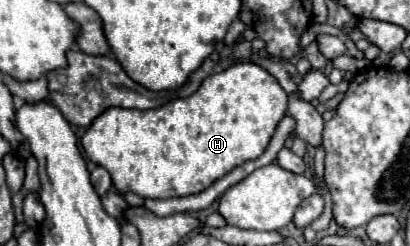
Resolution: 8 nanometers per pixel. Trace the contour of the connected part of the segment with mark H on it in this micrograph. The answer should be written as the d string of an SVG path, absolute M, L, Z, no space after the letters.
M238 62L220 74L208 76L192 96L178 98L160 108L108 108L86 130L82 148L92 162L104 166L110 172L114 188L120 194L134 192L142 198L174 198L174 194L190 196L206 190L214 180L222 178L246 160L258 158L266 150L286 110L288 94L278 84L278 80L272 74L264 72L260 64Z

